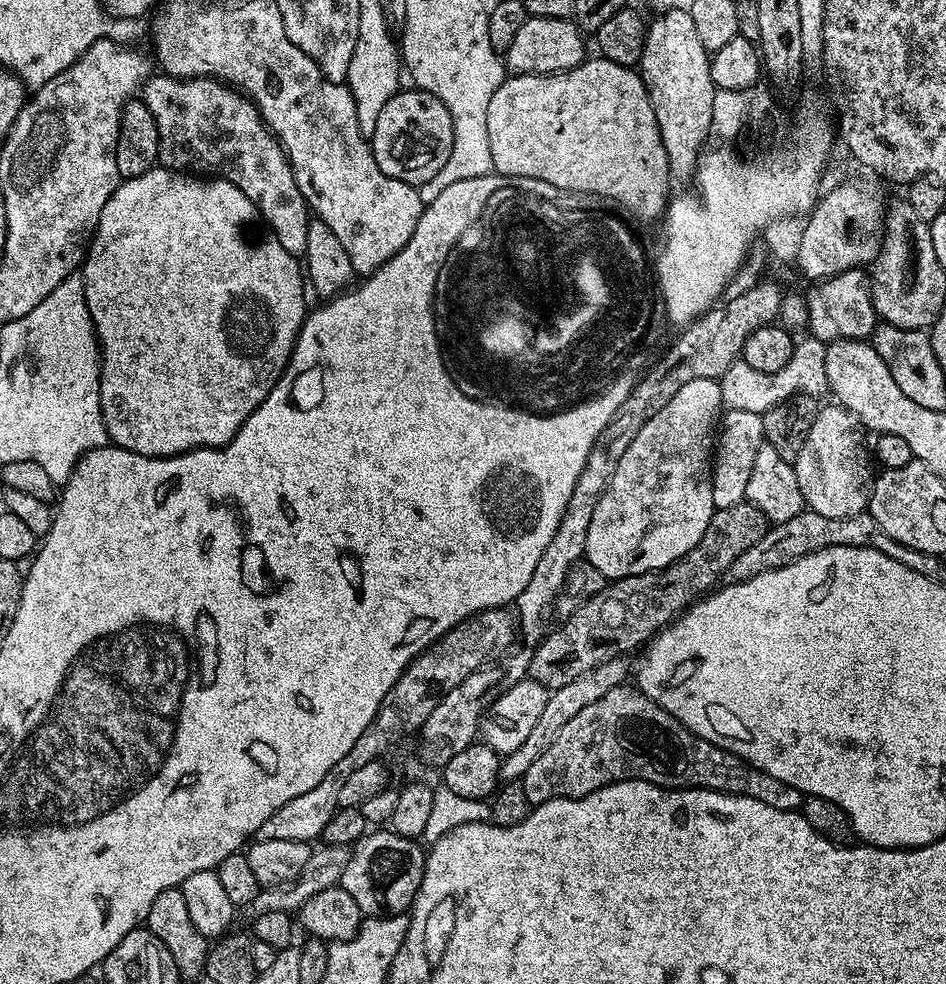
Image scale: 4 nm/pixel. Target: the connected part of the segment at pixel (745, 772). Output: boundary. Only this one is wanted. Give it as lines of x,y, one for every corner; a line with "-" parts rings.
635,686
610,690
610,694
602,694
598,702
578,710
578,714
574,714
574,718
570,718
570,722
558,730
558,738
546,746
542,758
538,758
538,762
526,770
522,783
526,798
535,806
563,796
582,798
586,794
594,794
594,790
602,790
602,786
623,780
641,780
657,784
659,788
709,788
715,792
728,792
732,796
758,798
758,802
766,802
766,806
787,812
797,811
802,804
802,794
797,788
786,786
786,782
778,782
778,778
758,770
750,762
706,742
706,738
695,736

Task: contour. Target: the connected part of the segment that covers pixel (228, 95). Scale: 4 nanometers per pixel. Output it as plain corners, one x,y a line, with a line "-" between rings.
167,74
149,75
148,79
142,85
142,99
144,105
150,110
150,114
154,114
154,122
158,122
158,150
160,151
159,163
163,167
171,168
173,172
187,172
195,174
201,178
215,178
217,180
225,180
234,186
238,186
238,190
242,190
242,194
246,194
246,198
250,198
250,202
254,202
254,206
260,212
260,219
266,225
268,231
273,232
278,238
278,242
282,242
282,246
291,256
297,258
303,257
306,250
306,230
308,229
308,221
310,219
310,209
302,190
298,190
298,182
294,178
294,170
290,166
290,162
286,158
286,154
282,150
282,146
277,142
271,130
260,116
260,110
244,95
243,92
209,77
194,78
193,80
179,80
176,76

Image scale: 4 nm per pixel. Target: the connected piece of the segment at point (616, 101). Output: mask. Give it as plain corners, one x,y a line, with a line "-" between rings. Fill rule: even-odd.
603,58
585,59
584,63
569,72
553,72
551,76
517,76
509,75
494,90
494,98
490,98
490,110
486,110
486,131
490,134
490,154
493,155
493,166
499,175
521,176
522,178
538,178
550,186
558,186
561,193
591,194
593,197
605,196
616,204
621,204
628,212
633,212
640,220
659,221
663,217
670,199
668,192
668,159
662,142
662,134
658,130
658,118
654,114
654,106
648,97
646,86
642,82
639,71
622,66
618,62
610,62

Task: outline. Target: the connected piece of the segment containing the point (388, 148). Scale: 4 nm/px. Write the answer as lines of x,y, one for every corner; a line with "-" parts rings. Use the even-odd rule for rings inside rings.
411,91
397,92
382,106
370,143
378,166
387,176
419,186
430,182
430,178
446,166
446,158
450,158
454,146
454,122
450,110
446,110
434,94

